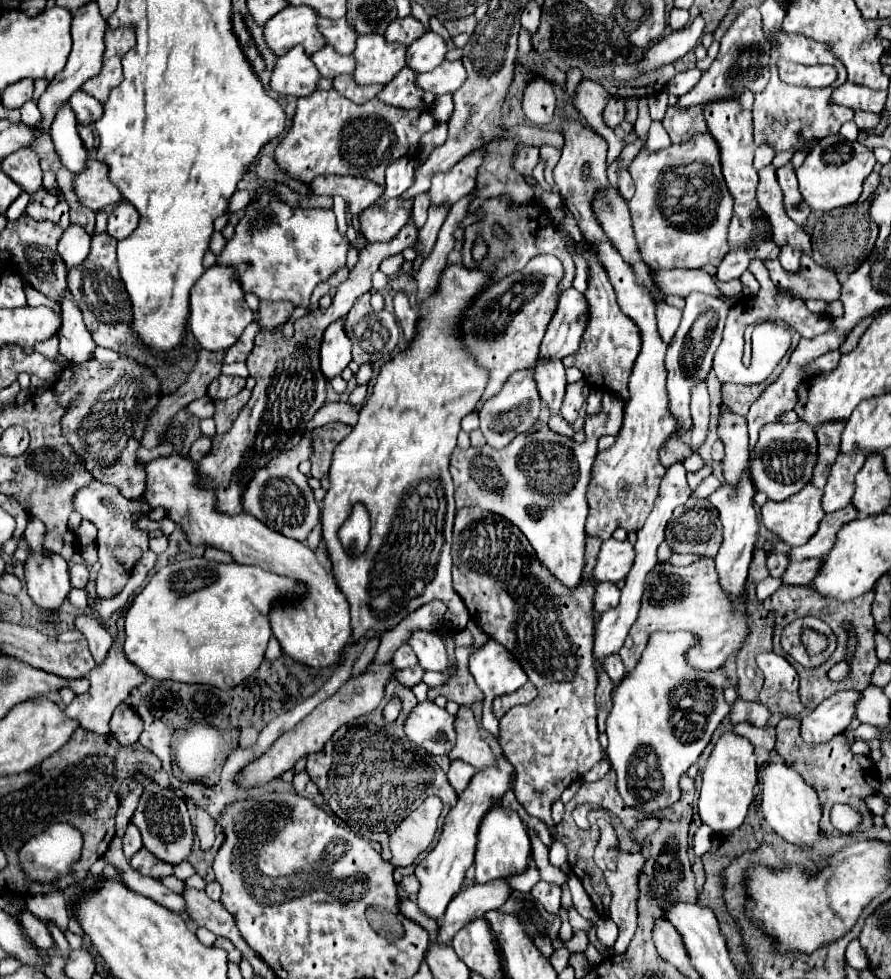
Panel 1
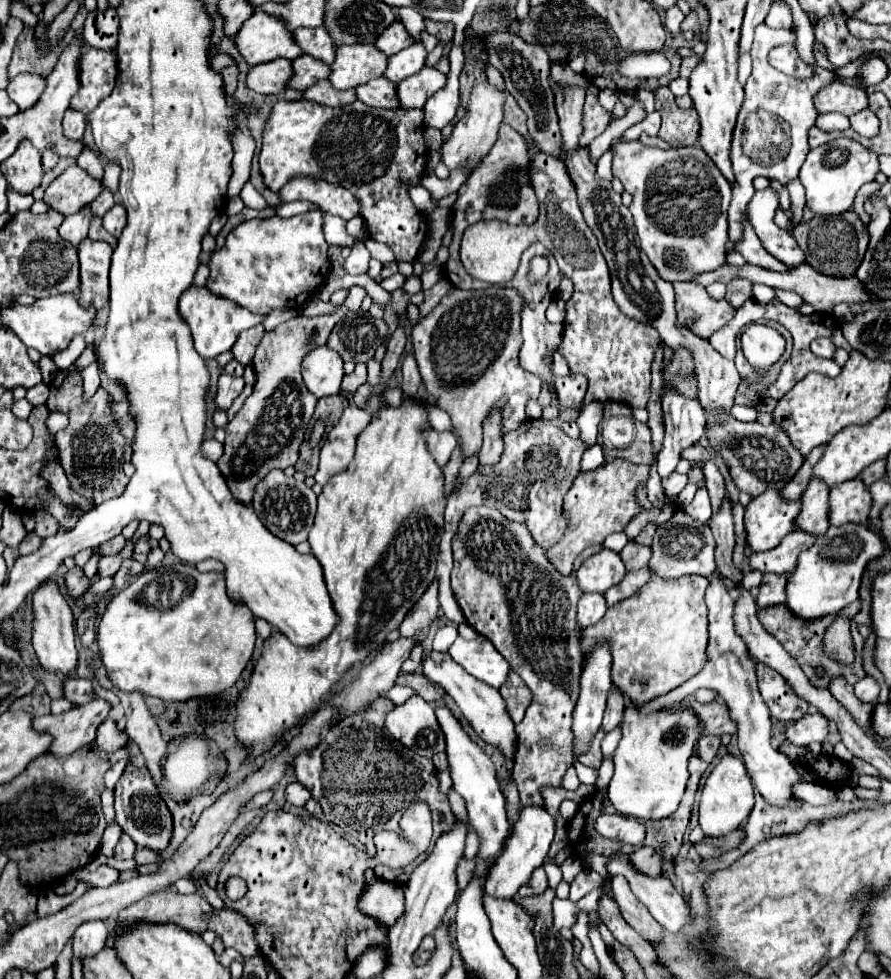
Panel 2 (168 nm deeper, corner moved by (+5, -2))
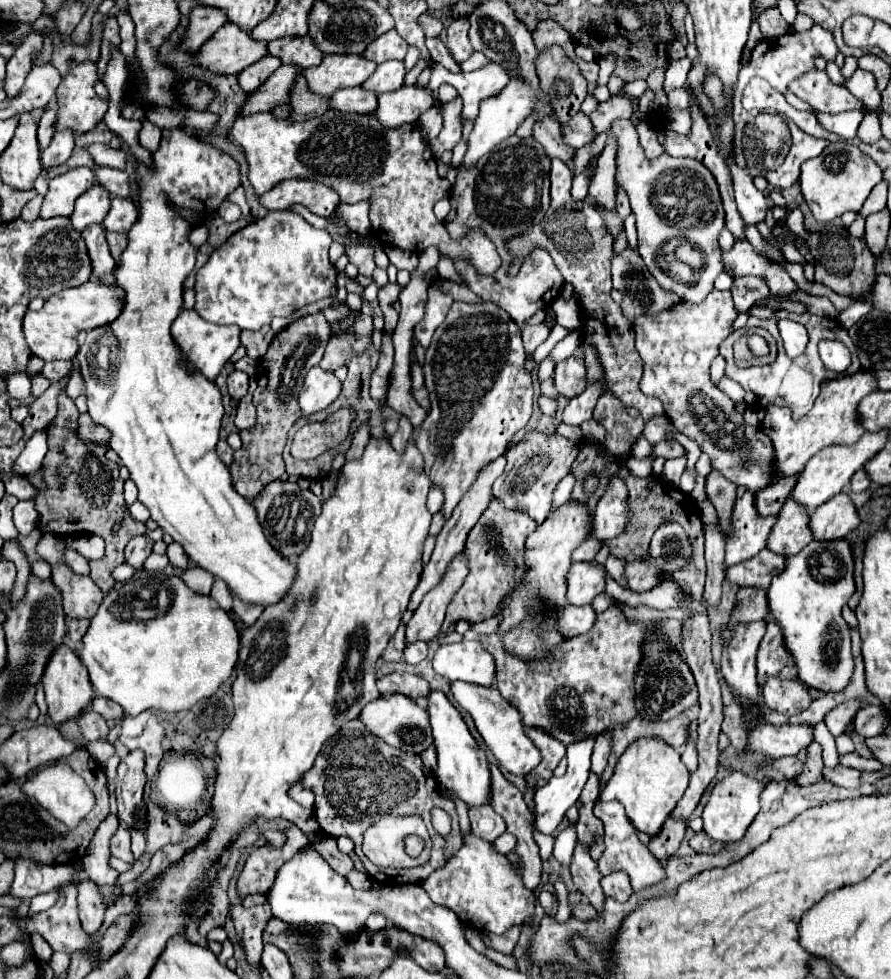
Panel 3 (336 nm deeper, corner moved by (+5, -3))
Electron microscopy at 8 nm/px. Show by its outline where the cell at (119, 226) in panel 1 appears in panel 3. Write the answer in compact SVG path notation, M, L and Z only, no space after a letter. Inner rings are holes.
M112 198L112 208L104 218L104 228L110 232L128 232L136 222L138 210L130 198Z

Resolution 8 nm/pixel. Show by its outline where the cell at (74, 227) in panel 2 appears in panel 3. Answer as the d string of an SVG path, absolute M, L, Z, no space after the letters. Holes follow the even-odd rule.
M94 184L74 204L74 212L70 216L70 222L72 222L74 230L82 232L90 224L100 224L104 220L104 216L108 214L108 210L110 210L110 194L102 186Z

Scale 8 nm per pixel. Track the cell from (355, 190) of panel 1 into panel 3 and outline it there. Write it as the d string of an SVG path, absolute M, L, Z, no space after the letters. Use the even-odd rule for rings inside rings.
M284 180L276 184L270 192L260 196L262 206L268 210L284 210L292 204L302 204L318 216L332 216L336 206L340 204L338 194L312 180Z

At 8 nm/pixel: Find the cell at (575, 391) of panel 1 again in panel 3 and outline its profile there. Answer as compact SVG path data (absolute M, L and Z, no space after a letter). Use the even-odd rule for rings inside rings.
M568 358L566 362L558 364L554 370L554 384L556 390L568 400L582 394L586 388L586 366L582 360Z

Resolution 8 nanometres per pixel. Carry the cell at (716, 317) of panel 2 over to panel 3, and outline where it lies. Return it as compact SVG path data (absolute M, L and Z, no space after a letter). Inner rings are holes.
M712 290L700 304L694 302L678 302L670 310L654 316L654 318L636 318L634 330L636 330L636 348L644 360L644 376L640 382L640 388L644 394L654 396L662 400L666 416L670 422L688 438L692 438L702 452L706 452L712 460L714 470L718 470L722 476L726 476L730 482L748 488L750 492L758 492L766 488L768 484L776 482L776 470L774 470L774 444L770 438L756 426L748 426L742 418L742 414L736 412L734 402L718 390L710 380L710 362L718 354L720 342L732 332L732 324L738 318L738 310L734 308L730 292Z

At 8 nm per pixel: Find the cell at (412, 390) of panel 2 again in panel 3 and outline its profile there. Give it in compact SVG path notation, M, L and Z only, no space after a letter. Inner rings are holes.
M400 416L400 420L398 420L398 430L396 430L396 434L390 438L394 450L400 452L400 450L404 448L404 444L412 438L412 432L414 432L414 428L412 428L410 420L408 420L406 416Z

